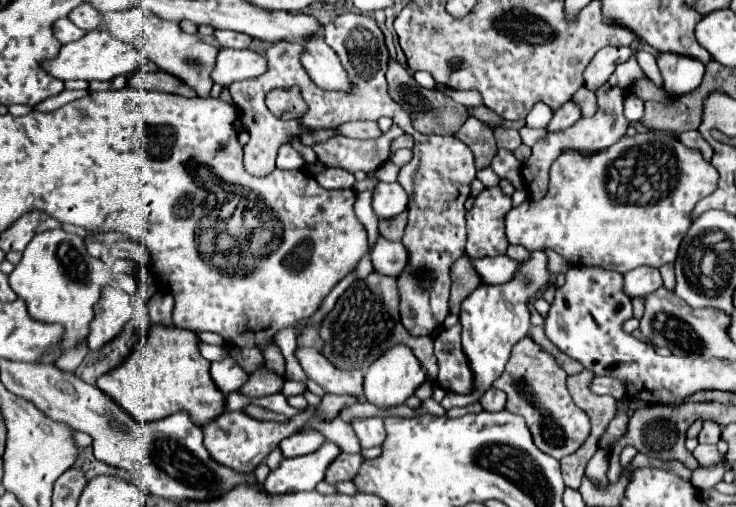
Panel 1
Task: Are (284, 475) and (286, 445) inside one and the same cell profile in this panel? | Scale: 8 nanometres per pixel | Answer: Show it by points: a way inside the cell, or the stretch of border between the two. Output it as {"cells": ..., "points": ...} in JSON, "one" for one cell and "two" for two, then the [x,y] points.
{"cells":"two","points":[[285,459],[293,459],[297,456],[306,456],[309,455],[311,452],[316,452],[325,443],[325,440],[327,438]]}

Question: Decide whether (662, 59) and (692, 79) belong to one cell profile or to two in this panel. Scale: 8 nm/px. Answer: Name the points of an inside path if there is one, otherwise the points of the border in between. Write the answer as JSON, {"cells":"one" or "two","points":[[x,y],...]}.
{"cells":"one","points":[[680,78]]}

